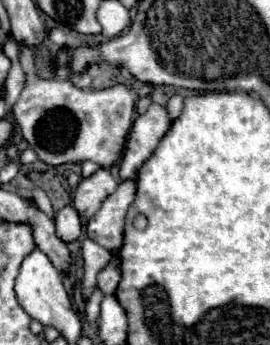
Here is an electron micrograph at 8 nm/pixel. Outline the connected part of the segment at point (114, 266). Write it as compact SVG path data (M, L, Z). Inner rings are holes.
M114 250L110 254L112 254L110 262L106 264L106 268L102 268L98 272L98 288L104 294L114 294L116 284L120 282L120 254L118 254L118 250Z

